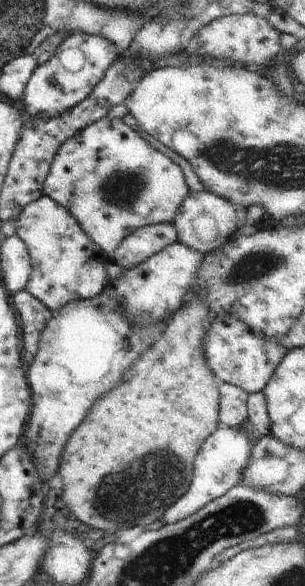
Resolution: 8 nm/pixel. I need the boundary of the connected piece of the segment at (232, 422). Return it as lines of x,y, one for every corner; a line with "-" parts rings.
218,382
220,393
220,421
229,428
237,427
248,419
248,393
236,385

